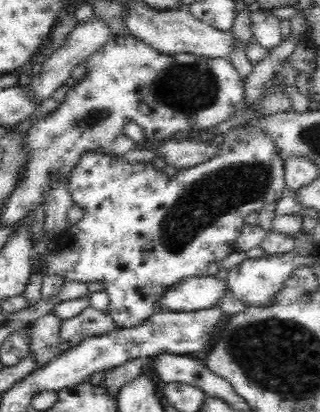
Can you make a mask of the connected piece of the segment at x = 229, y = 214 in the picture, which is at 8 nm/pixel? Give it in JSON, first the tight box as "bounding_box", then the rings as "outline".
{"bounding_box":[30,114,286,329],"outline":[[[254,114],[253,120],[249,120],[246,123],[239,124],[224,134],[224,140],[221,144],[218,144],[218,149],[203,162],[196,165],[178,169],[174,174],[169,174],[167,171],[157,170],[148,162],[136,162],[129,164],[127,160],[123,160],[123,157],[117,158],[116,154],[105,154],[103,152],[97,153],[85,153],[81,155],[81,158],[76,162],[76,165],[68,172],[68,191],[72,196],[72,201],[79,208],[83,209],[84,216],[71,225],[62,239],[58,242],[57,247],[54,250],[50,250],[43,257],[38,257],[38,253],[34,251],[31,253],[30,265],[32,269],[33,260],[36,260],[34,266],[34,272],[40,274],[40,278],[45,276],[59,276],[63,280],[64,284],[67,282],[103,282],[105,285],[105,291],[107,292],[110,303],[108,305],[108,311],[111,313],[113,320],[117,323],[119,329],[131,328],[135,326],[141,326],[141,322],[145,321],[145,318],[151,318],[153,314],[159,313],[163,309],[161,305],[161,298],[165,296],[167,290],[171,290],[173,286],[176,286],[185,280],[185,278],[193,276],[215,276],[221,269],[225,258],[229,255],[233,255],[236,252],[236,240],[241,234],[245,226],[245,218],[251,213],[259,213],[259,210],[265,206],[265,204],[273,204],[273,202],[279,201],[281,196],[286,191],[286,184],[284,179],[285,172],[285,157],[275,145],[273,137],[267,135],[267,131],[263,131],[257,122],[265,121],[265,114]]]}

